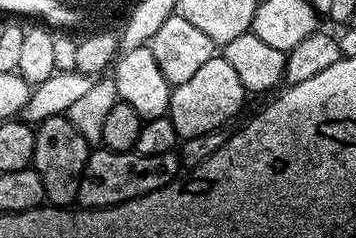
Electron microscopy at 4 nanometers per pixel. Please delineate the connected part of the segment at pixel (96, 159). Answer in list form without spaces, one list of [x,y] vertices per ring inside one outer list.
[[[103,146],[89,151],[88,161],[80,175],[76,204],[84,210],[113,208],[136,200],[139,196],[149,196],[151,192],[165,188],[181,175],[180,158],[175,151],[166,154],[138,154],[136,151],[115,152]]]

